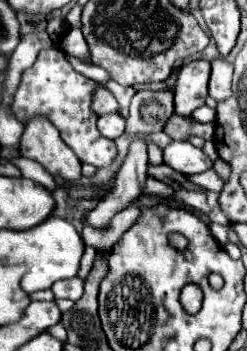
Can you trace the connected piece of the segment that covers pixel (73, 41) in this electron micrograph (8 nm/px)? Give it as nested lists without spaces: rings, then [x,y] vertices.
[[[69,28],[63,34],[63,38],[61,38],[59,44],[61,44],[61,48],[67,54],[71,54],[71,56],[79,58],[83,64],[91,66],[91,62],[89,62],[89,48],[87,48],[87,42],[85,42],[85,38],[83,38],[83,34],[81,34],[79,28]]]

